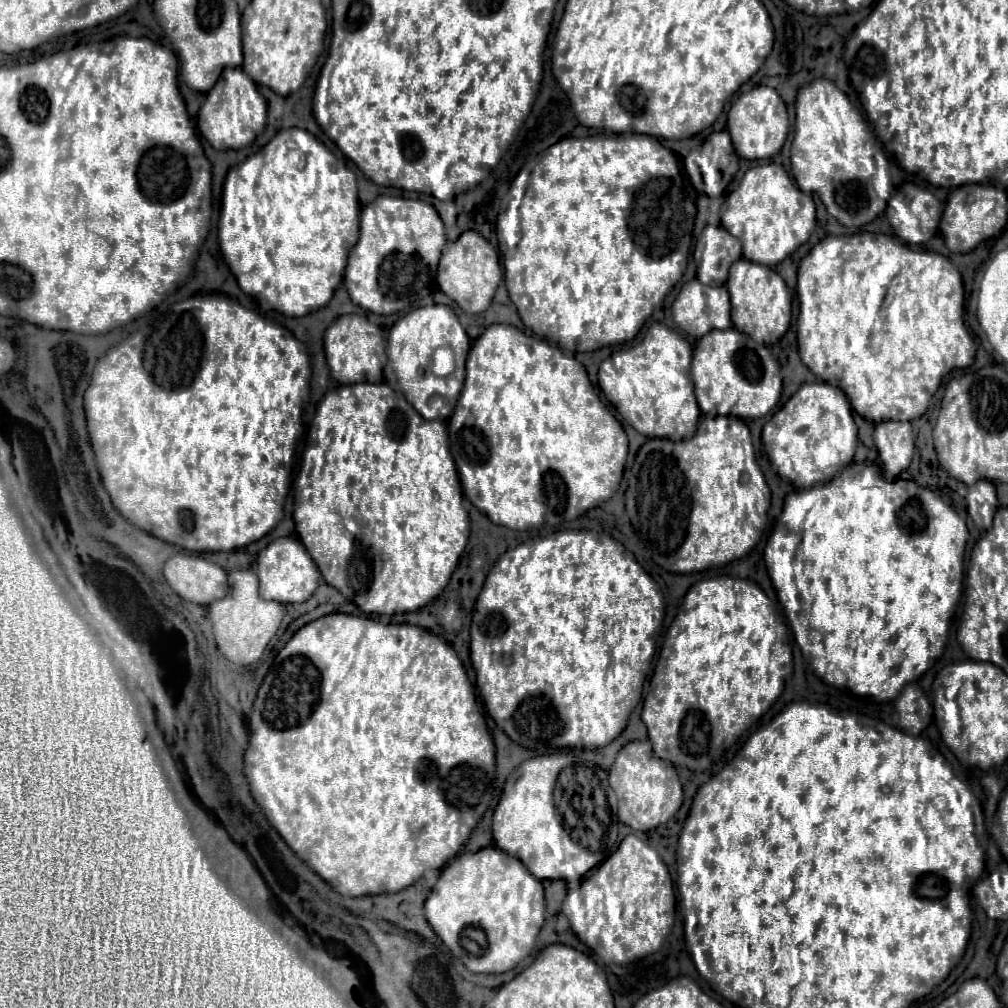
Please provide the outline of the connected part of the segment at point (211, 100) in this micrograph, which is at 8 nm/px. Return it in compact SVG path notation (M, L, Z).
M241 67L227 69L207 93L205 103L199 109L197 127L203 139L215 149L243 149L263 131L267 119L267 103L257 91L257 85L243 73Z

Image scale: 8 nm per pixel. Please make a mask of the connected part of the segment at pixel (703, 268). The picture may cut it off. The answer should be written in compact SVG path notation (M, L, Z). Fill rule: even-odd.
M705 227L693 252L696 276L705 285L725 285L727 271L741 257L741 243L723 227Z

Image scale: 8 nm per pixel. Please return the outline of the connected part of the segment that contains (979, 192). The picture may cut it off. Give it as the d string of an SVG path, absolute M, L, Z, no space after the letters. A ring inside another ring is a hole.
M963 185L953 189L941 217L941 235L951 253L969 253L981 241L993 237L1007 223L1007 193L992 185Z

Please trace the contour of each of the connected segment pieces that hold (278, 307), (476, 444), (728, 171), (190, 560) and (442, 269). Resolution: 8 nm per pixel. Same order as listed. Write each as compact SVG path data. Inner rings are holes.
M297 127L281 129L265 147L248 157L241 167L235 167L227 173L227 179L223 183L223 198L218 225L219 247L227 265L229 265L229 269L231 269L231 273L237 277L239 287L247 295L255 297L263 311L279 311L287 317L303 317L303 315L327 305L329 299L333 297L335 287L341 283L343 271L345 271L345 265L347 265L349 249L359 239L359 211L361 211L361 205L359 205L359 199L357 199L357 181L355 181L353 171L349 171L347 165L343 161L339 161L309 131L303 131L303 129L297 129Z
M491 325L475 339L467 357L465 385L449 419L449 439L465 497L493 523L517 531L573 521L589 507L611 499L627 459L627 435L595 395L583 365L513 325Z
M727 131L711 133L701 155L707 157L707 163L697 163L703 173L705 193L709 197L719 197L739 169L739 157L731 147L731 137Z
M177 553L165 563L163 575L181 599L197 605L209 605L227 595L225 569L201 557Z
M465 231L455 243L451 243L439 261L437 267L437 285L439 289L453 299L465 313L483 313L495 295L499 281L503 279L503 271L499 267L499 255L477 231Z

